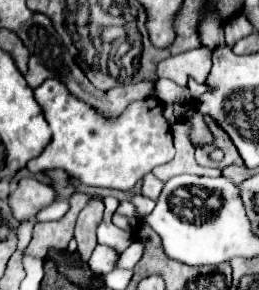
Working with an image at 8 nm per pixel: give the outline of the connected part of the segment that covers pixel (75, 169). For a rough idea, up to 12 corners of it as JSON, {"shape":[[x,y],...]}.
{"shape":[[35,88],[53,138],[27,162],[87,186],[131,190],[175,156],[163,102],[117,118]]}

